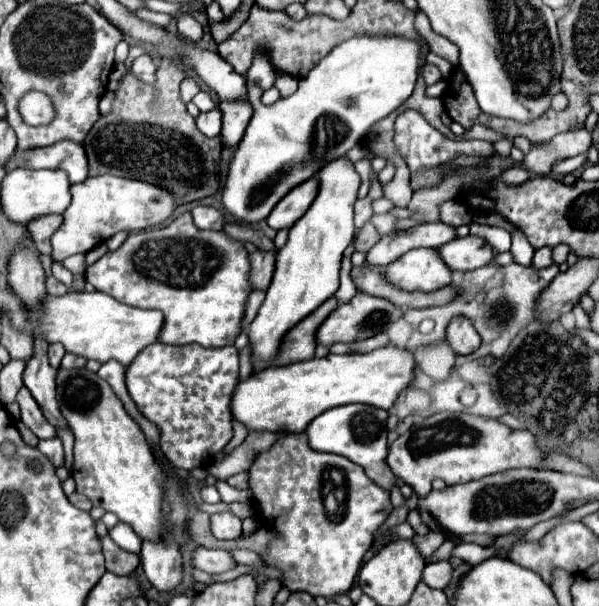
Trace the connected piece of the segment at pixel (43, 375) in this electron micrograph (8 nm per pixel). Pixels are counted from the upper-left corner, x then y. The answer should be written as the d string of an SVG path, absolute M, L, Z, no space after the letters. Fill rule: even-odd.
M39 334L33 336L33 356L27 362L27 368L25 368L25 374L23 374L23 382L29 388L29 392L33 394L33 398L37 400L37 404L39 404L43 416L47 418L47 422L57 426L57 428L59 426L67 428L67 422L61 416L59 406L57 406L57 398L55 398L57 370L49 366L47 346L49 344Z

